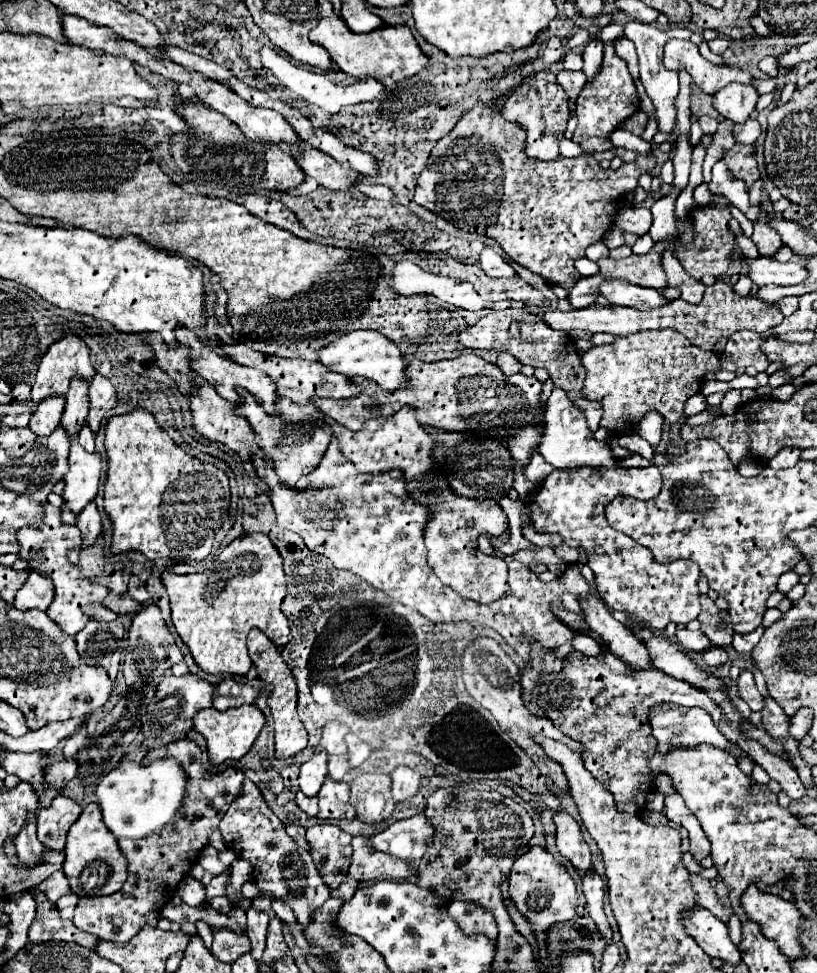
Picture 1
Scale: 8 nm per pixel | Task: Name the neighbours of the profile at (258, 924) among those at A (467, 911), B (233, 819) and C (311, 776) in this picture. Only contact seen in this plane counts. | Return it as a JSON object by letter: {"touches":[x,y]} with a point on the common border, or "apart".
{"A":"apart","B":{"touches":[260,910]},"C":"apart"}

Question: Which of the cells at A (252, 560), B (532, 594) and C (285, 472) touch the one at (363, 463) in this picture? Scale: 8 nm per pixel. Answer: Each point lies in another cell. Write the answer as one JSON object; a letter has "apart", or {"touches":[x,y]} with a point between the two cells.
{"A":"apart","B":{"touches":[415,503]},"C":{"touches":[320,427]}}

